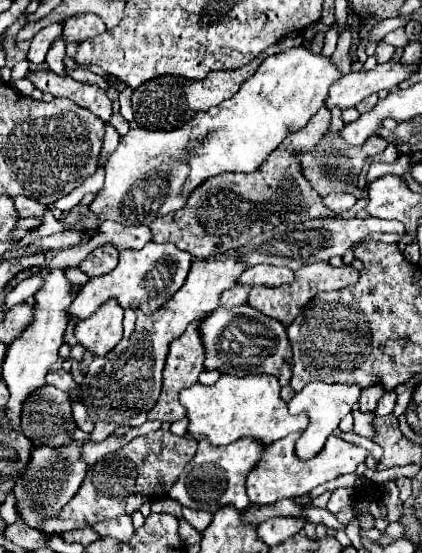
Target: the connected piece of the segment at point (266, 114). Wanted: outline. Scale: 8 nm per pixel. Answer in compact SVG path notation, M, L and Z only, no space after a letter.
M293 47L279 55L267 57L255 75L243 81L241 89L227 101L211 107L207 113L197 113L187 121L185 127L175 131L149 131L149 129L131 129L125 137L119 139L119 147L105 163L105 183L97 191L97 197L91 201L89 209L101 219L113 219L123 225L147 225L153 219L177 211L189 199L189 195L205 183L209 177L223 173L251 173L255 171L265 157L281 145L281 141L299 129L303 129L309 119L325 107L327 91L331 83L337 83L341 73L331 59L315 55L305 47Z

